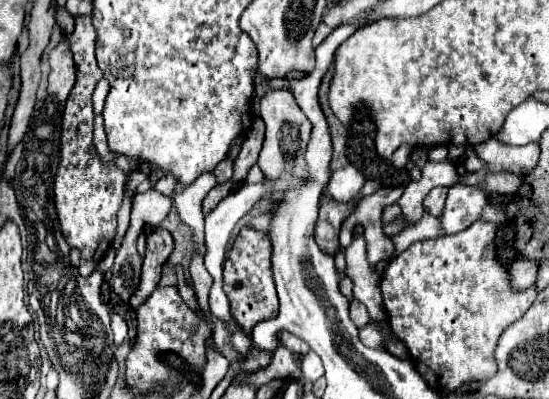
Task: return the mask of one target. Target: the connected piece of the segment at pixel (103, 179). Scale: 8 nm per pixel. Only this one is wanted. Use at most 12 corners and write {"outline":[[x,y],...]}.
{"outline":[[76,16],[76,84],[54,204],[88,276],[112,244],[124,172],[92,144],[96,28]]}

